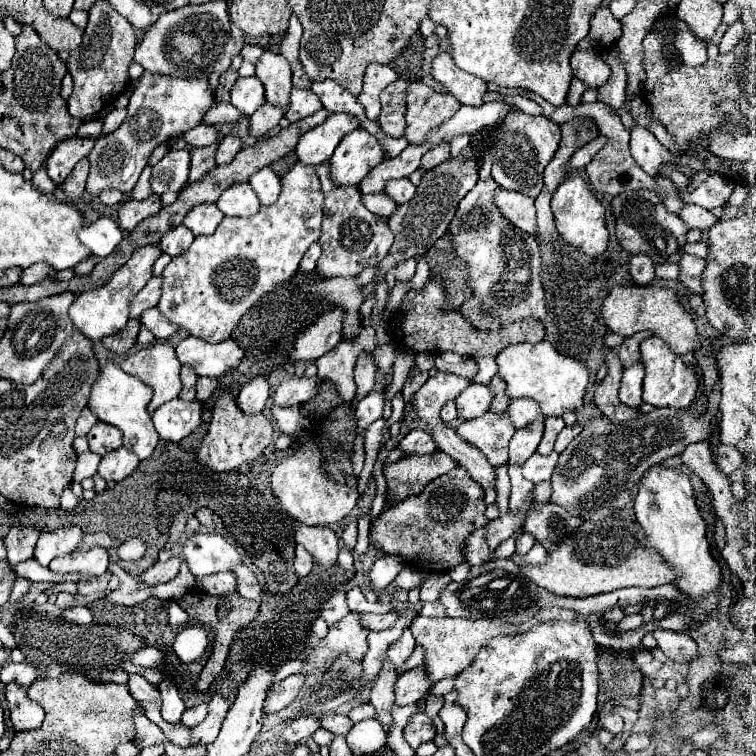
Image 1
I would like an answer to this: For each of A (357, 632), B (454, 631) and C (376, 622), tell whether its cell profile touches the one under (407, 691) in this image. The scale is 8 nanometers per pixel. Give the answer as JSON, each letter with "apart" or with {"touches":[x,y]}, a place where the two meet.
{"A":"apart","B":{"touches":[426,674]},"C":"apart"}

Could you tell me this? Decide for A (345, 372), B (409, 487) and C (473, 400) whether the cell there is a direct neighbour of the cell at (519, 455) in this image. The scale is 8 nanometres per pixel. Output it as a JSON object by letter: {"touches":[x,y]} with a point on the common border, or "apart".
{"A":"apart","B":"apart","C":"apart"}

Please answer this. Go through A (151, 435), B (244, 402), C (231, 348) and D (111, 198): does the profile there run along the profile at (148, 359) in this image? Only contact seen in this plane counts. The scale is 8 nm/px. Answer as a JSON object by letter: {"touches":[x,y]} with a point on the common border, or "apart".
{"A":{"touches":[142,382]},"B":"apart","C":{"touches":[177,358]},"D":"apart"}

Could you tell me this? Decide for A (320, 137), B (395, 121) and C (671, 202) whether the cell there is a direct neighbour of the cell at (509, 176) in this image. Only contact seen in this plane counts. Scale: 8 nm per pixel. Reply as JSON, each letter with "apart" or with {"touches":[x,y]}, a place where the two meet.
{"A":"apart","B":"apart","C":{"touches":[550,120]}}

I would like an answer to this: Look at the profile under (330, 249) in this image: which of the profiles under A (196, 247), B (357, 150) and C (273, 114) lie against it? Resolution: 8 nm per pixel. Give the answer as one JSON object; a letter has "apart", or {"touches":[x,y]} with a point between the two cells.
{"A":{"touches":[323,201]},"B":{"touches":[337,184]},"C":"apart"}

